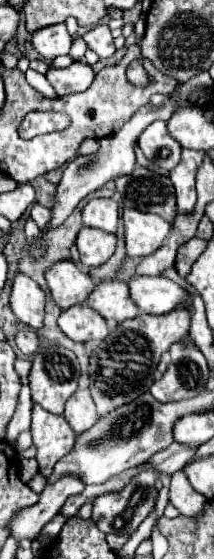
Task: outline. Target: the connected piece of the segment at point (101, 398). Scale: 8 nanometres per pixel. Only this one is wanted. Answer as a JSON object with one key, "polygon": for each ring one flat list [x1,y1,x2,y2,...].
{"polygon":[[176,310,174,314,150,316,140,314,132,320,118,324,116,330,108,334,106,340,90,354,90,392,96,402,98,414,106,416,110,410,124,406,126,402,134,402,140,394,148,392,154,382,154,372,160,362,160,356,174,344,182,342,182,338,190,332,190,316,186,310]]}

